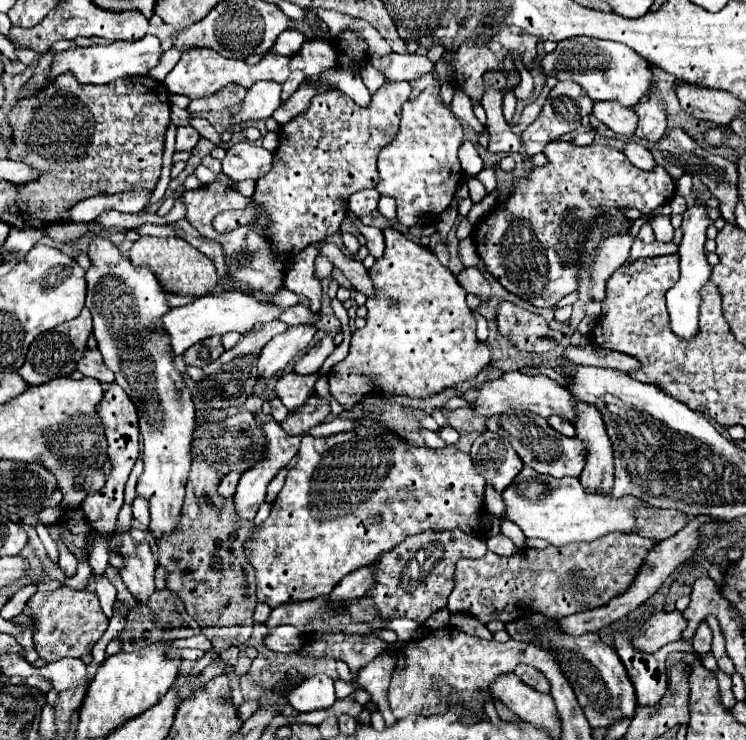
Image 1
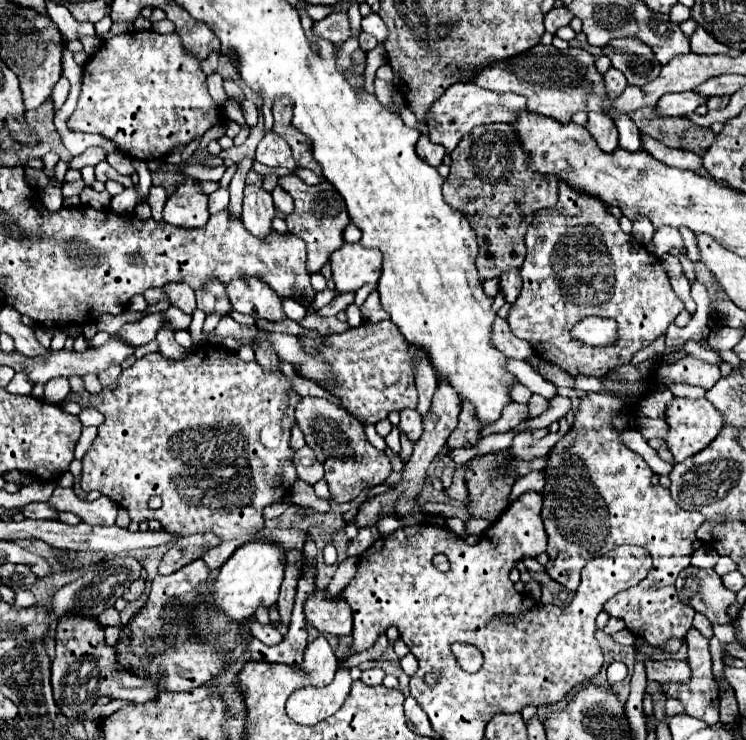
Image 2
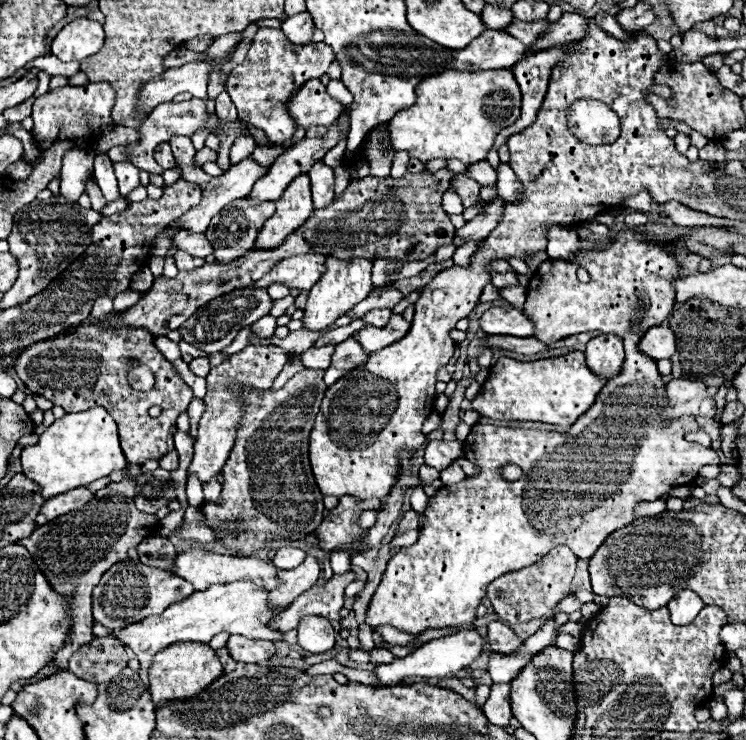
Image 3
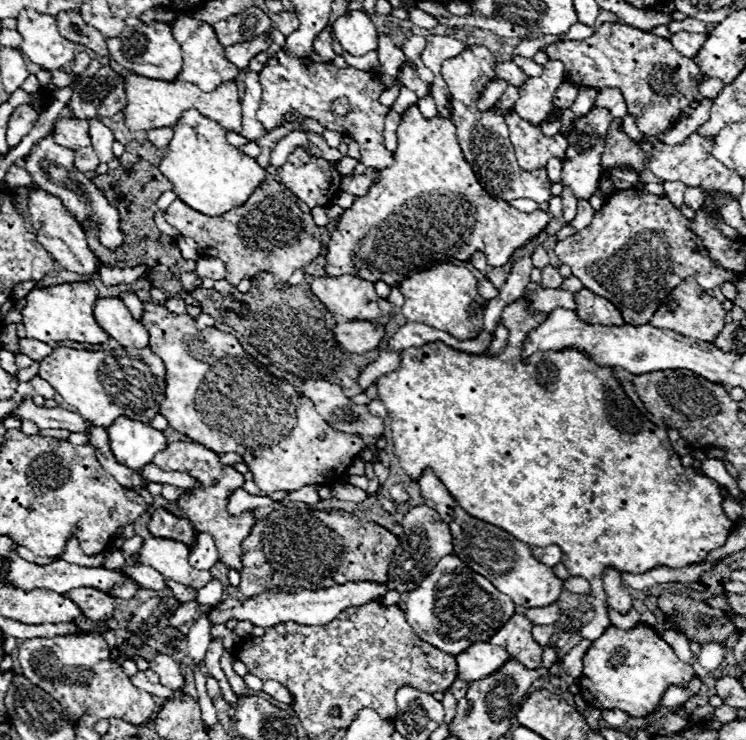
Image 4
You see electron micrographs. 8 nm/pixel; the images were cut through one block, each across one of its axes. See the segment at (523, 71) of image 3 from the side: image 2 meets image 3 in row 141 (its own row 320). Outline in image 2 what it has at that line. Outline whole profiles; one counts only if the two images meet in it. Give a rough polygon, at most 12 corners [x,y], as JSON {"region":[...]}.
{"region":[[496,318],[492,342],[516,360],[528,360],[536,352],[514,336],[508,320]]}

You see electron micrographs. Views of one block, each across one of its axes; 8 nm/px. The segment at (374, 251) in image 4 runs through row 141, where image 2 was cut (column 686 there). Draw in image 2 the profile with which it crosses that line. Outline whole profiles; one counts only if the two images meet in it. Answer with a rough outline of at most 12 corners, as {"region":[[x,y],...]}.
{"region":[[674,398],[666,436],[674,462],[710,446],[724,416],[706,398]]}

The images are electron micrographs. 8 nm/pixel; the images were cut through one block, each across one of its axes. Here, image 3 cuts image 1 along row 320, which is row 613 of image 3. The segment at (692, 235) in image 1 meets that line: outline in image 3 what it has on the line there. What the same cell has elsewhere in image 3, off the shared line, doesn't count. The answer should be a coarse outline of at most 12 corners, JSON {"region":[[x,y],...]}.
{"region":[[680,590],[668,610],[676,626],[690,624],[704,608],[692,590]]}

